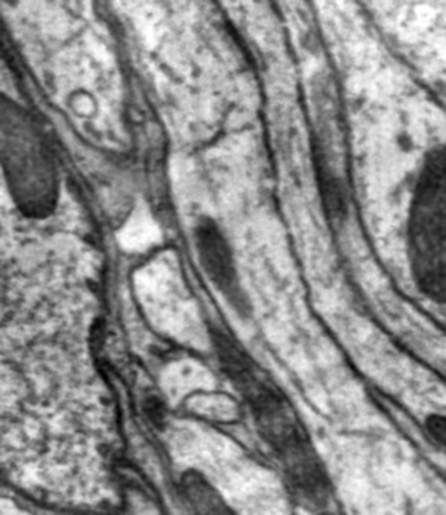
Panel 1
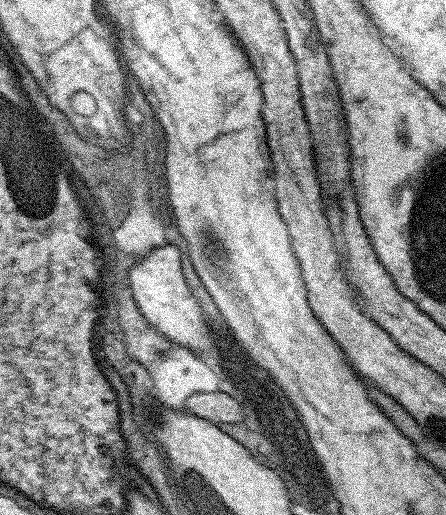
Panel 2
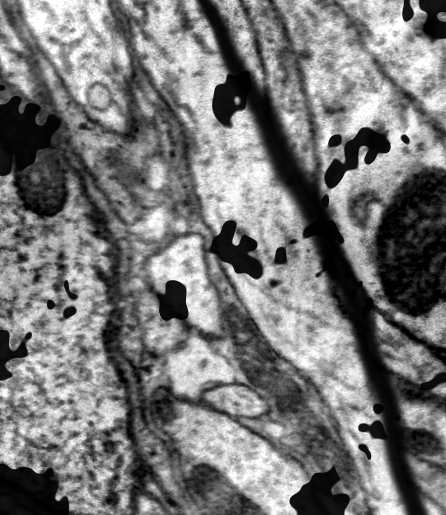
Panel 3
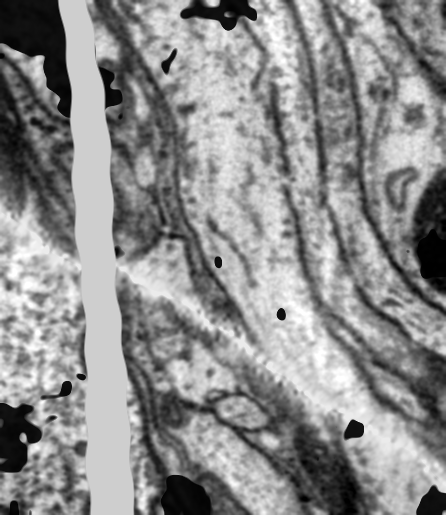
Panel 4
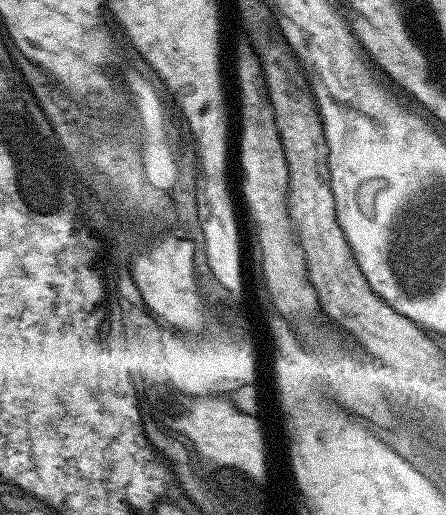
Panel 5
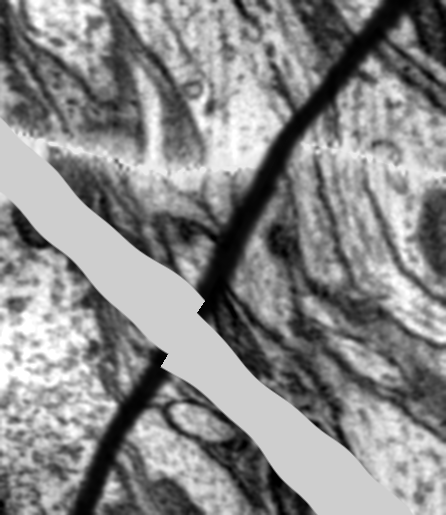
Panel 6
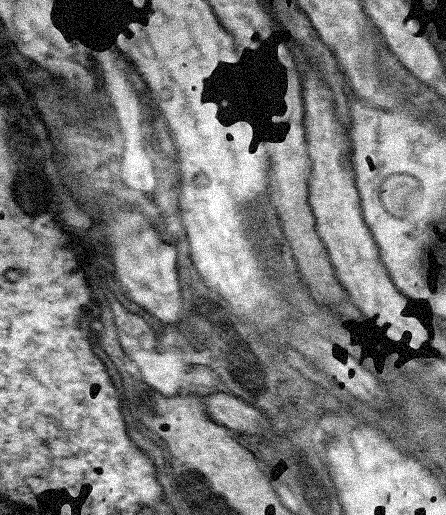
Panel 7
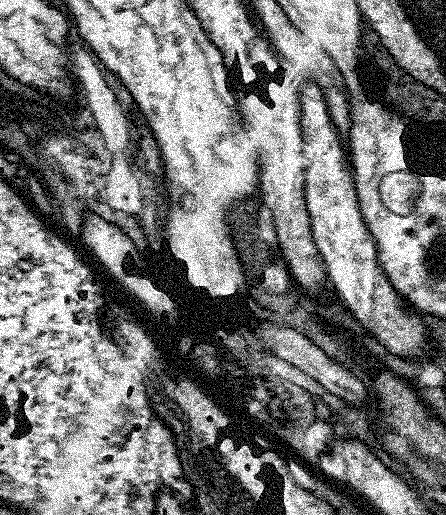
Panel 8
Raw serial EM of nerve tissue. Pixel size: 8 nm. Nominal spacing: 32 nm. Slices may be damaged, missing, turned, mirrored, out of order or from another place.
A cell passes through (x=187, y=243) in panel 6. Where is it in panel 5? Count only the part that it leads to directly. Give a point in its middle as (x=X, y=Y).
(x=163, y=270)

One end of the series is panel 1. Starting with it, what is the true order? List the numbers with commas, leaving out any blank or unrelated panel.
1, 2, 3, 4, 5, 6, 7, 8

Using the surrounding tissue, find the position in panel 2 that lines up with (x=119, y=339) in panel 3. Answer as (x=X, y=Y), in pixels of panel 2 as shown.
(x=103, y=346)

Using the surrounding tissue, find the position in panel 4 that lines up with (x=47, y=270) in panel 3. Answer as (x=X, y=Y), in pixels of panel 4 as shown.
(x=29, y=281)

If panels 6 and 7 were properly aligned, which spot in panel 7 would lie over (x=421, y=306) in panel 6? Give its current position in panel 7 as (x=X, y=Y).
(x=411, y=323)

